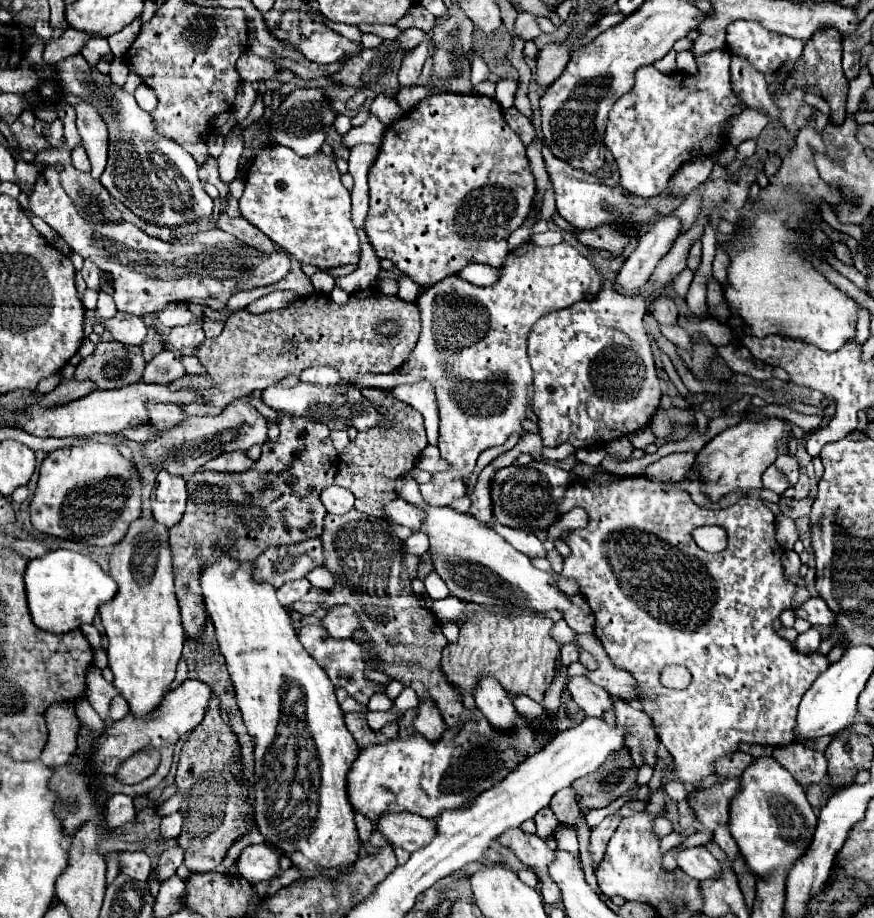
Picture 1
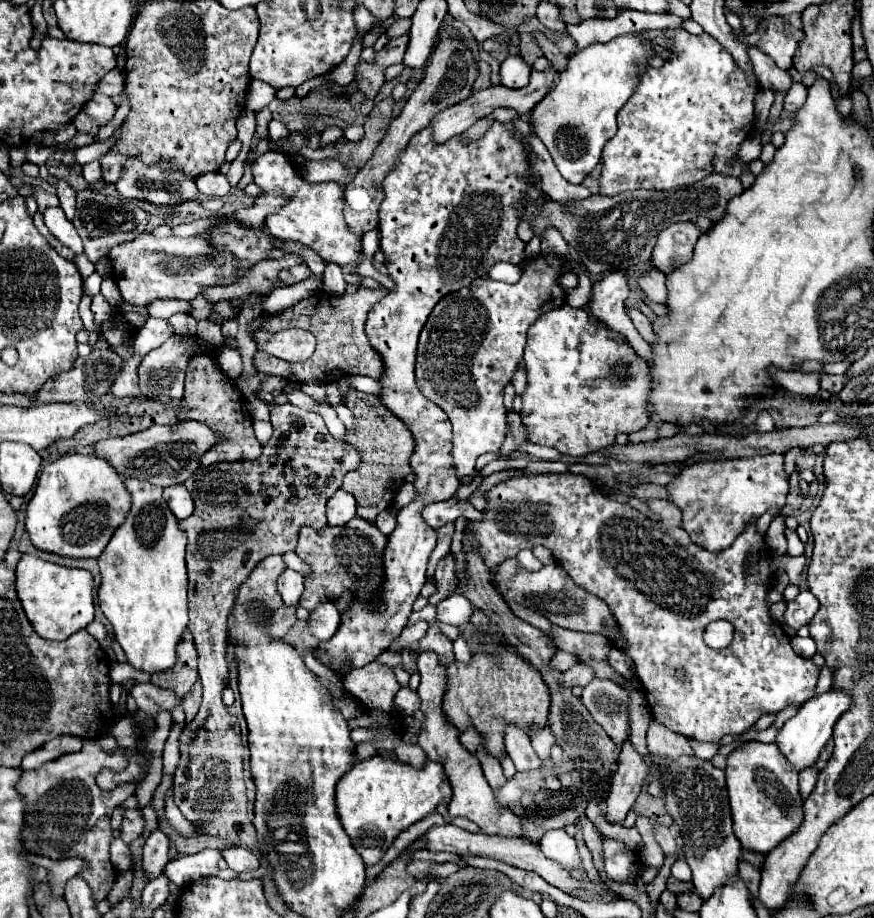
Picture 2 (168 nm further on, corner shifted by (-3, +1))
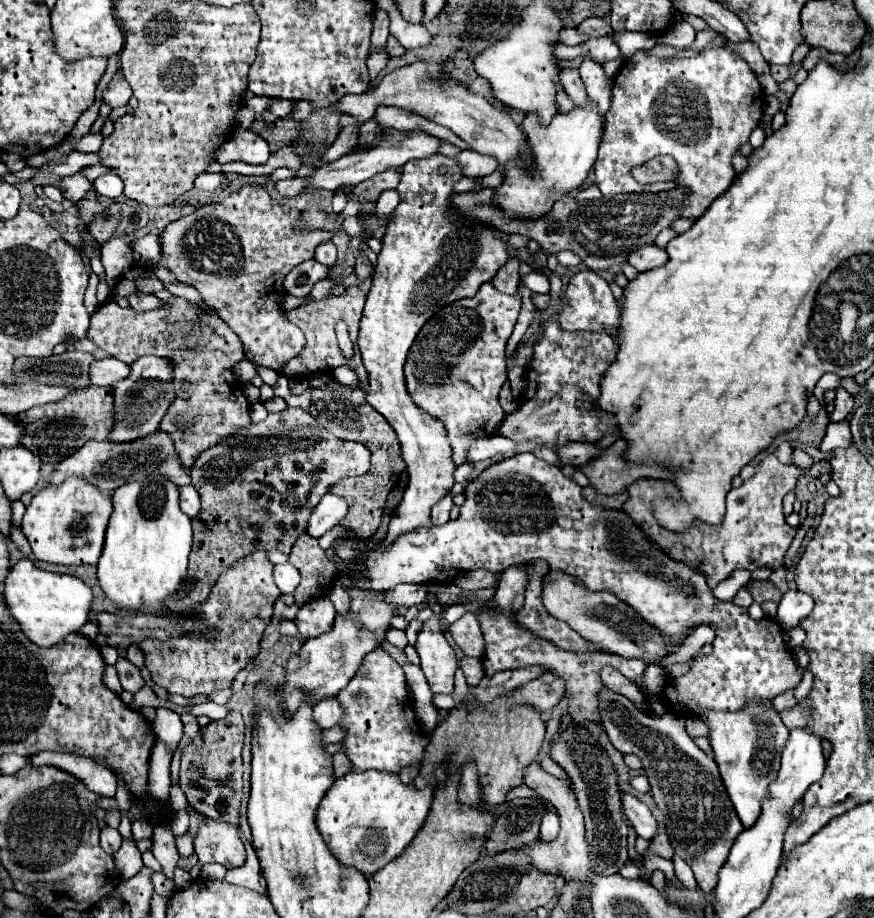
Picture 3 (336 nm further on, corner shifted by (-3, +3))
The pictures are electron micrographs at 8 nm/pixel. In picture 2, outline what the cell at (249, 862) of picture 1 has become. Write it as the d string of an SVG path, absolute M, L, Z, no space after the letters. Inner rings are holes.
M225 847L221 853L223 853L223 859L227 861L229 869L233 869L235 873L247 873L247 871L257 869L257 857L249 849Z

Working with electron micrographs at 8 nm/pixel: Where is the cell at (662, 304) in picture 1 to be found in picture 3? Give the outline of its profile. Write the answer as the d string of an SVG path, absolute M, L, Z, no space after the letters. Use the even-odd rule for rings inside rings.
M655 243L643 245L643 249L629 255L629 263L639 271L649 271L649 269L665 265L667 263L667 253L665 253L665 249L657 247Z

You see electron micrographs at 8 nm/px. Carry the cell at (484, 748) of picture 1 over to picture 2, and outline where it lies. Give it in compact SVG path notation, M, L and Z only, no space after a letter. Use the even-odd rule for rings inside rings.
M373 755L371 759L359 761L347 775L337 783L337 809L347 835L351 837L357 853L367 865L377 863L389 849L393 839L419 819L435 813L439 803L449 805L453 791L439 769L439 763L425 761L421 769L407 765L393 757Z

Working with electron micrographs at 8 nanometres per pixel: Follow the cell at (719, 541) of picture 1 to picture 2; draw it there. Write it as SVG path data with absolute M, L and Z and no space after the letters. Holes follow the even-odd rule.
M767 453L749 459L697 461L683 467L667 489L669 501L683 511L683 529L689 533L693 543L707 551L719 551L733 543L749 519L761 517L769 507L781 509L787 497L787 483L783 455Z

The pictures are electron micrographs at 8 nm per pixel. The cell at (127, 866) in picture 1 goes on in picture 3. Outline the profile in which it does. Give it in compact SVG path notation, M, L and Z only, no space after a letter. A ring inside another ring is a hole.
M111 827L101 829L101 847L103 847L103 851L107 851L109 855L115 855L119 851L121 843L123 843L123 839L121 839L117 829L111 829Z

